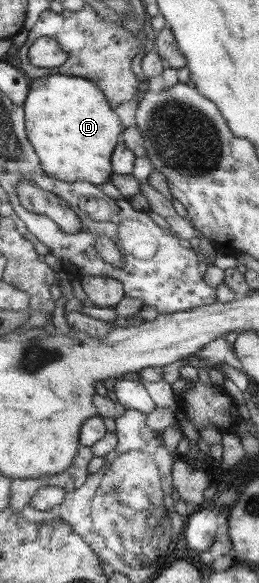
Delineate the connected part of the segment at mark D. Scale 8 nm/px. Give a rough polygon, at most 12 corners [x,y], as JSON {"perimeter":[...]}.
{"perimeter":[[29,79],[45,172],[102,186],[126,128],[101,87]]}

